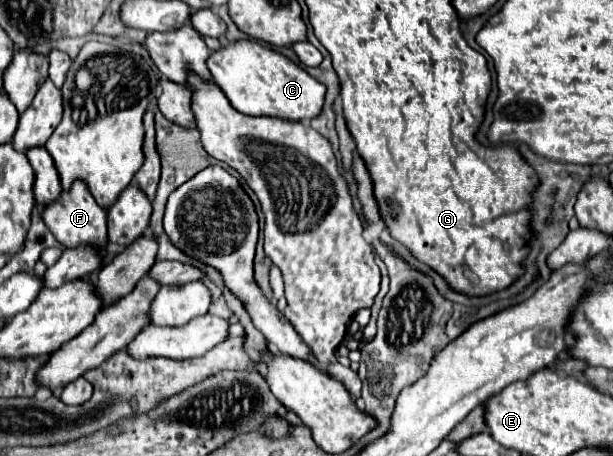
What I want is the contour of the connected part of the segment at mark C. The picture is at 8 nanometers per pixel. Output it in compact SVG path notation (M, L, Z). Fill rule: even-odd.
M239 39L233 43L221 45L221 49L213 51L209 57L209 71L213 73L213 81L221 87L221 91L227 95L229 103L245 115L269 115L269 117L281 117L289 121L303 121L313 119L321 113L323 97L325 97L325 85L321 85L317 79L313 79L303 67L295 65L291 59L281 55L279 51L273 51L271 47L261 45L259 41L251 39Z

